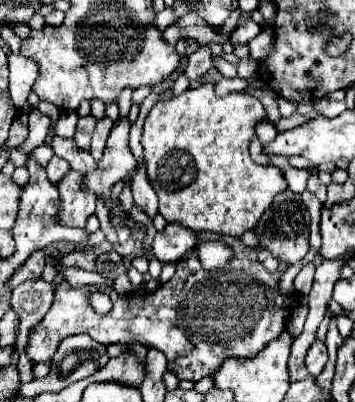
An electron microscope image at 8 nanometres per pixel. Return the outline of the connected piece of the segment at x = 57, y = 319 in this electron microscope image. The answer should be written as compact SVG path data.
M204 232L200 240L222 240L232 246L234 256L228 266L216 272L206 272L200 266L196 250L190 250L178 262L174 278L160 284L156 292L130 294L130 298L108 292L112 300L112 310L108 314L98 314L88 302L90 294L98 290L96 286L72 288L64 280L54 292L52 308L30 332L30 358L34 362L50 360L62 338L72 334L90 334L100 344L140 342L146 348L156 348L168 358L168 370L172 370L180 380L194 382L216 374L228 358L254 358L268 342L282 334L286 318L296 304L294 296L282 296L278 292L278 278L288 266L282 262L280 272L266 272L258 262L256 250L244 246L232 236L212 236Z

